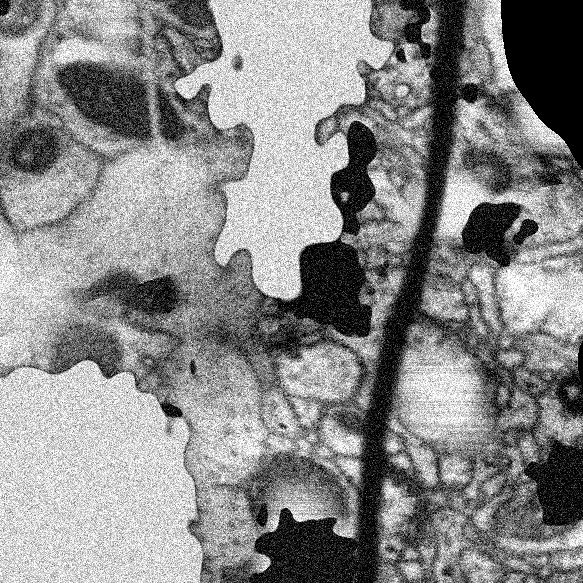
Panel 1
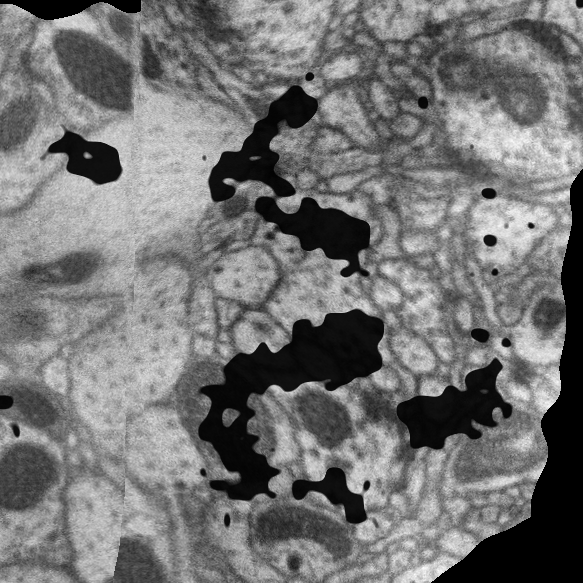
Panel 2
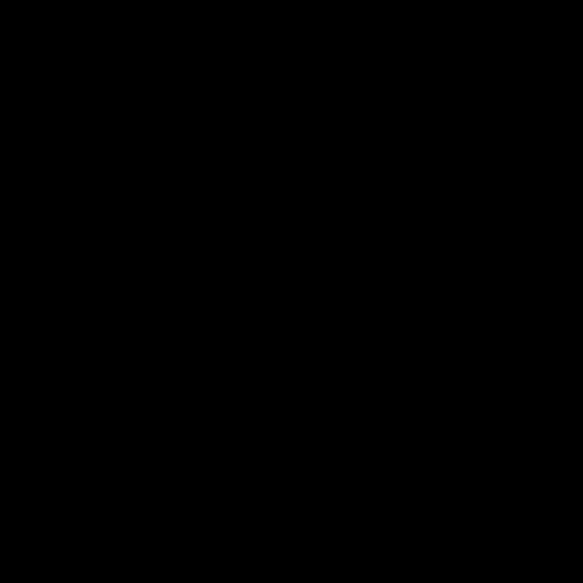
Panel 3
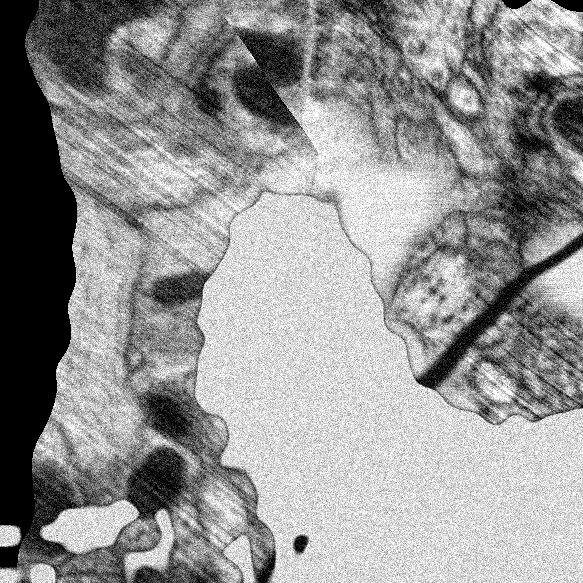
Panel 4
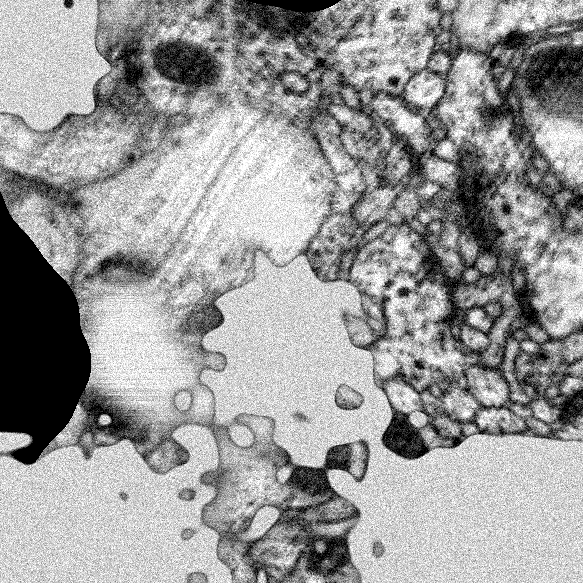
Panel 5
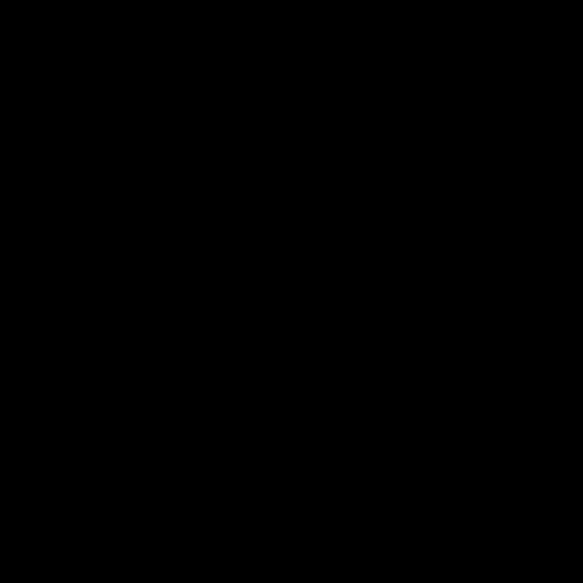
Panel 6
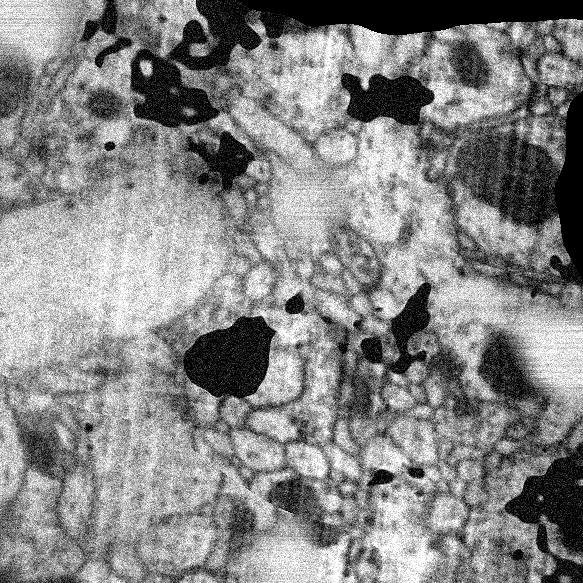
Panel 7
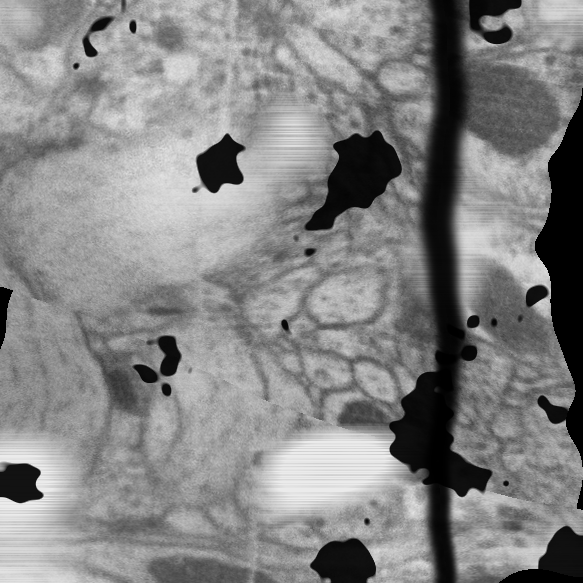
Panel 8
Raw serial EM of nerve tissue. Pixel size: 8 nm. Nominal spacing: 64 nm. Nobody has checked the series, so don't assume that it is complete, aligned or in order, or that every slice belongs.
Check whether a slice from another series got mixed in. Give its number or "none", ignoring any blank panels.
none

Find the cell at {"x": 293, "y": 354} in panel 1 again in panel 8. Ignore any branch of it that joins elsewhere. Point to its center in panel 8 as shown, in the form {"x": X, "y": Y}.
{"x": 350, "y": 297}

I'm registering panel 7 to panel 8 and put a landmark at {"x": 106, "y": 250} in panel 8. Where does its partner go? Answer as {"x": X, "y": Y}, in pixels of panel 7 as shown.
{"x": 62, "y": 299}

